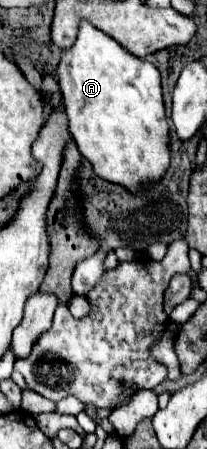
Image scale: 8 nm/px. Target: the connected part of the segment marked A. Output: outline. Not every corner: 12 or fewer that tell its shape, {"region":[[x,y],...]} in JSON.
{"region":[[82,20],[68,132],[136,192],[170,164],[160,72]]}

